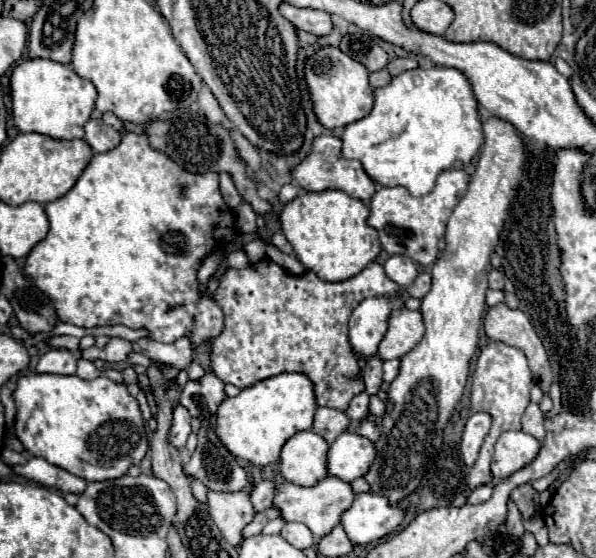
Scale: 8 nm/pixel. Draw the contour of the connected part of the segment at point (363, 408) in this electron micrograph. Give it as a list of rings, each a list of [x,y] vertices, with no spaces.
[[[366,391],[360,393],[360,395],[356,395],[356,397],[350,401],[350,405],[348,405],[348,409],[346,409],[346,415],[348,415],[354,423],[366,419],[366,417],[370,415],[370,411],[368,411],[368,401],[370,401],[370,395],[368,395]]]

